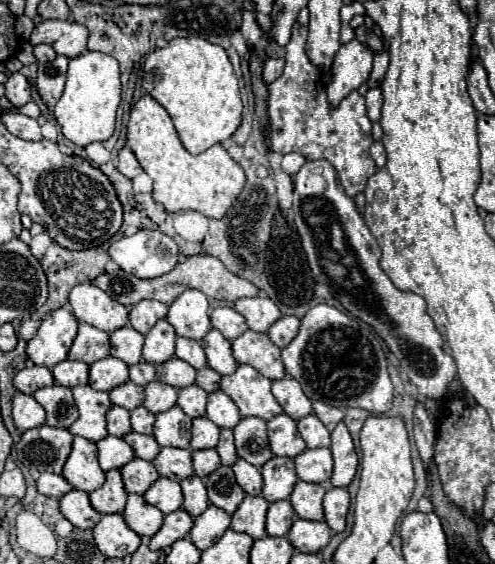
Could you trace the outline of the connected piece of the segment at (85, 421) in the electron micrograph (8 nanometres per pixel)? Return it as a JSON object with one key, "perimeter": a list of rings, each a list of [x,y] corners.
{"perimeter":[[[75,386],[73,398],[79,408],[79,418],[71,424],[73,436],[83,436],[93,442],[107,436],[107,410],[113,406],[107,392],[93,390],[91,386]]]}

